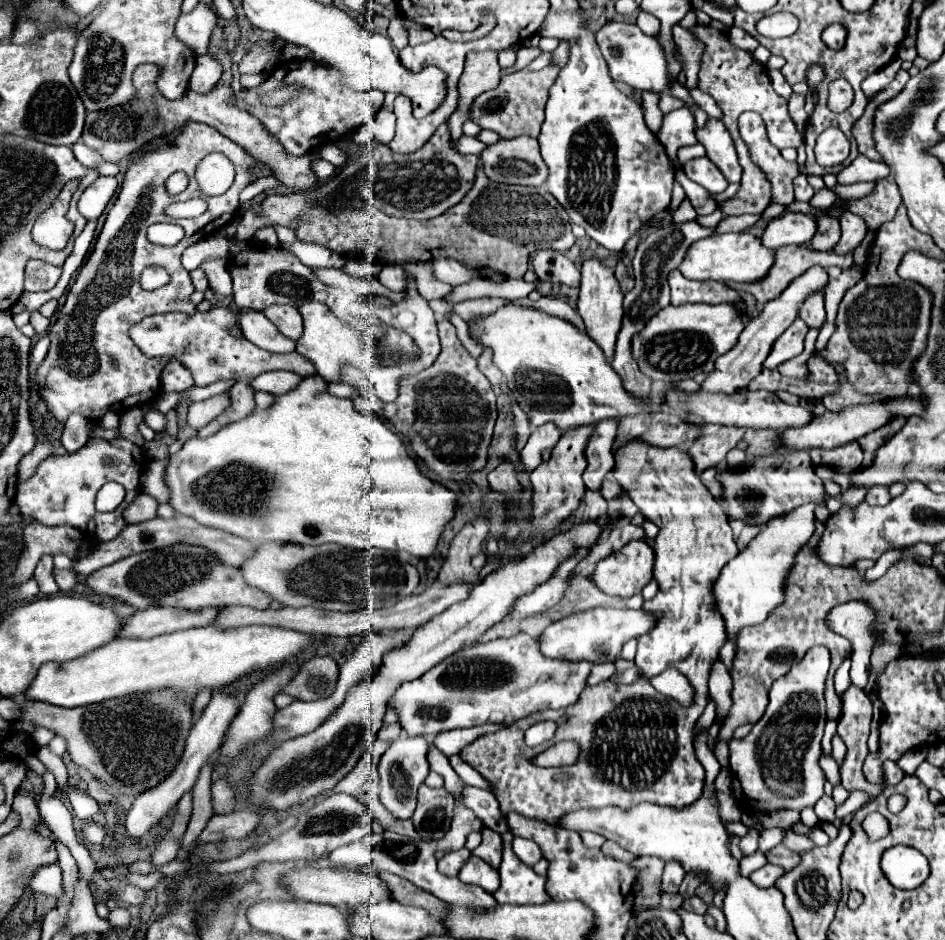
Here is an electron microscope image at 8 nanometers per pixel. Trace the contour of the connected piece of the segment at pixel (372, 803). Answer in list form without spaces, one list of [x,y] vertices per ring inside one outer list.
[[[382,740],[374,742],[368,748],[368,752],[360,758],[356,768],[344,780],[340,780],[340,784],[336,784],[336,788],[332,792],[326,794],[326,796],[330,796],[336,792],[344,792],[344,794],[352,794],[352,796],[360,798],[366,804],[366,808],[376,818],[382,820],[384,828],[394,826],[394,820],[384,812],[384,808],[380,808],[380,802],[378,802],[378,762],[388,746],[390,746],[390,742],[382,742]]]

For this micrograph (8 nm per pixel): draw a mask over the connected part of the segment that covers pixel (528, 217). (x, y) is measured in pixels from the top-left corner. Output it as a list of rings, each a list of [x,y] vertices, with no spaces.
[[[482,168],[476,172],[476,180],[468,196],[464,196],[456,208],[450,208],[434,220],[418,222],[392,218],[376,208],[344,210],[336,212],[336,216],[332,216],[332,212],[324,212],[322,208],[312,208],[294,232],[302,242],[316,242],[338,254],[370,254],[382,260],[380,264],[400,264],[408,260],[424,262],[446,256],[472,268],[496,268],[508,278],[522,278],[534,252],[564,252],[576,242],[568,214],[560,208],[546,186],[528,188],[496,184]]]

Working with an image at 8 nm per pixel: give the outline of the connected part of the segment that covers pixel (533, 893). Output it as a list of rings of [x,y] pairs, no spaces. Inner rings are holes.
[[[510,840],[502,846],[502,864],[500,872],[500,888],[494,892],[500,904],[544,904],[548,902],[548,894],[544,892],[546,878],[538,876],[532,868],[522,864],[514,854]]]

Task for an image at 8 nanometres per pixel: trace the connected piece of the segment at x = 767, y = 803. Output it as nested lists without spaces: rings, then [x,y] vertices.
[[[812,646],[804,658],[790,668],[788,674],[778,678],[770,690],[770,704],[764,716],[754,724],[750,734],[742,740],[730,740],[730,772],[732,772],[732,796],[750,812],[764,814],[774,810],[804,810],[812,808],[824,796],[826,776],[820,768],[822,758],[822,734],[826,726],[826,702],[824,682],[830,668],[830,652],[826,646]]]

